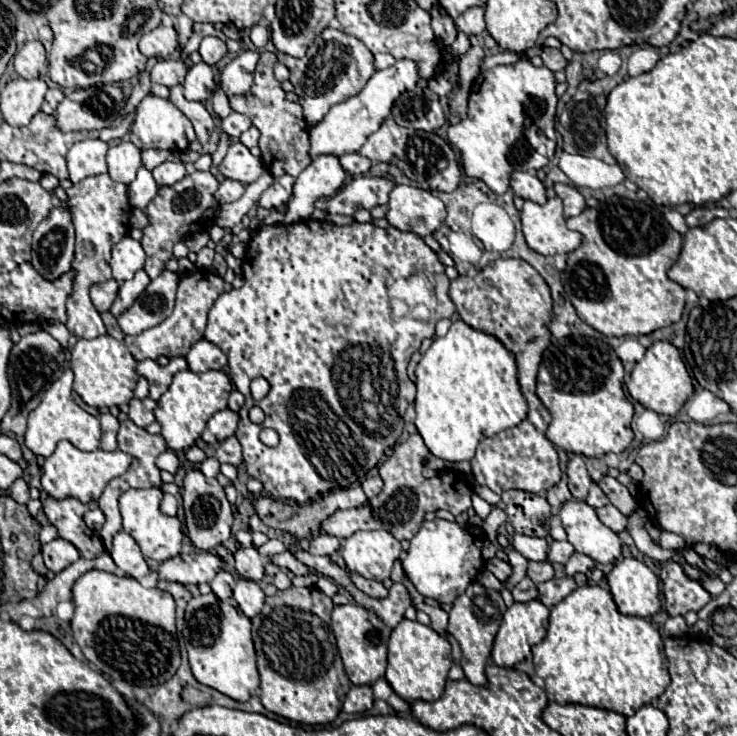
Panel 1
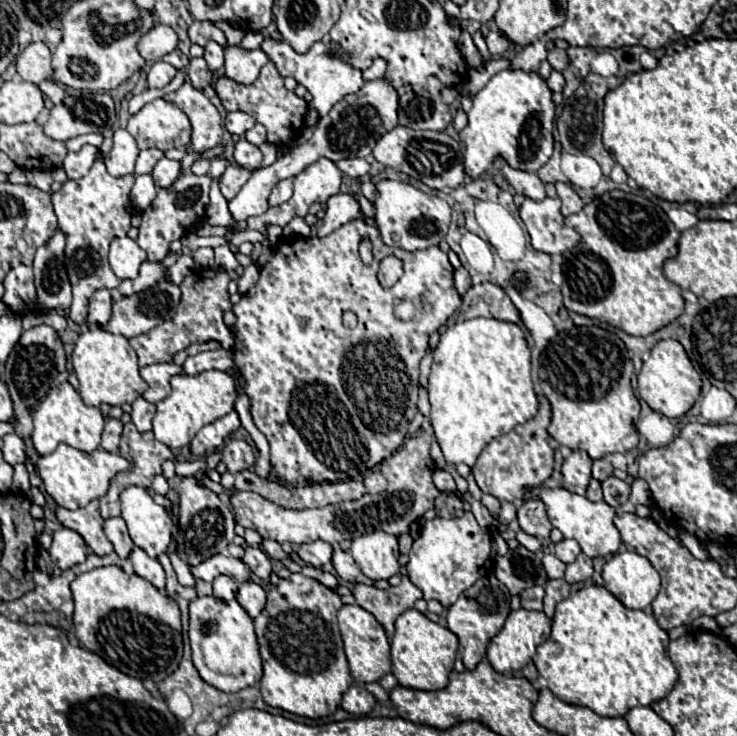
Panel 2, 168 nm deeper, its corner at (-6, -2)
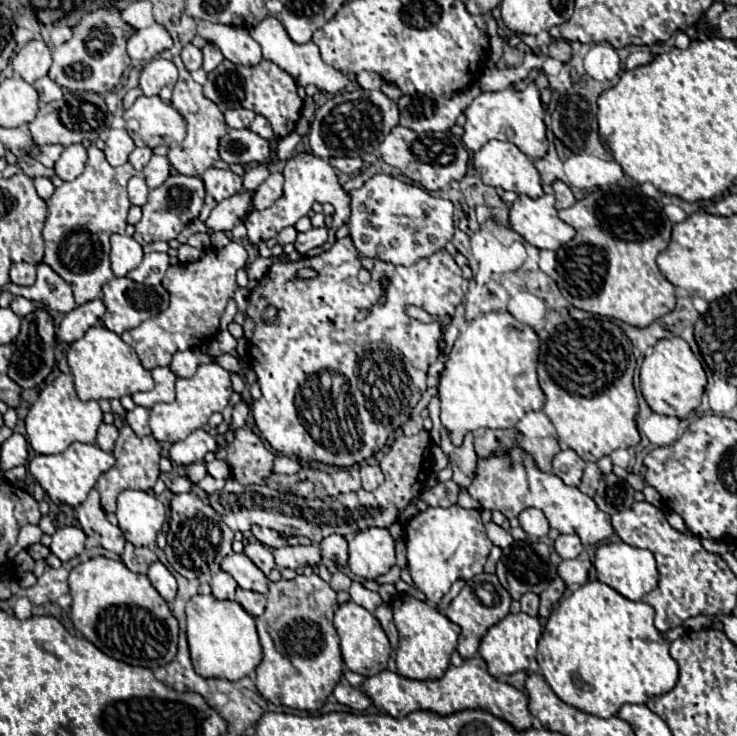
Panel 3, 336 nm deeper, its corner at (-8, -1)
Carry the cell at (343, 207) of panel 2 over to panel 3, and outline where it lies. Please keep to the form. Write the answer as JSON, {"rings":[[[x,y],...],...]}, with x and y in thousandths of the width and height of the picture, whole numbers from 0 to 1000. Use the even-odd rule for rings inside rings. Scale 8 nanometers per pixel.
{"rings":[[[423,310],[412,318],[404,318],[404,323],[399,329],[399,337],[407,345],[415,345],[418,340],[423,340],[429,334],[437,334],[442,326],[445,326],[445,310]]]}

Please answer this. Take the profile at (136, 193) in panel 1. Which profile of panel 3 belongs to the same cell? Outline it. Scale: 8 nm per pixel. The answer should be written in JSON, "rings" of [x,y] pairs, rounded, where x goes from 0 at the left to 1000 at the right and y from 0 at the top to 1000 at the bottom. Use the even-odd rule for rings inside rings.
{"rings":[[[182,239],[174,245],[174,269],[182,280],[195,280],[201,272],[201,253],[193,239]]]}

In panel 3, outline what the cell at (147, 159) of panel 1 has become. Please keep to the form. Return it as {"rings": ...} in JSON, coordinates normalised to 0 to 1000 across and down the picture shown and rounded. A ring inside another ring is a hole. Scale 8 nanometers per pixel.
{"rings":[[[182,201],[182,207],[176,209],[174,220],[185,228],[185,234],[190,234],[198,226],[198,220],[204,217],[204,212],[206,212],[204,201]]]}

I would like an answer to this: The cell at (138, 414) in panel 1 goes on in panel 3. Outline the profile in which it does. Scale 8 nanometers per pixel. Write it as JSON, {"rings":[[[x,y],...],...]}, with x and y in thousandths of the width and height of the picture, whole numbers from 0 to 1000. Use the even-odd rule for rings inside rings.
{"rings":[[[185,552],[182,557],[171,560],[168,571],[182,584],[185,592],[201,592],[204,590],[204,582],[201,582],[201,554]]]}

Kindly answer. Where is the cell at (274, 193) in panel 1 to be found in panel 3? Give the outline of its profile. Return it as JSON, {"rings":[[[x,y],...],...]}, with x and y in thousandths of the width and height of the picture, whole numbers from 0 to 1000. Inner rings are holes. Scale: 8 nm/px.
{"rings":[[[366,236],[345,261],[342,261],[342,283],[358,285],[369,280],[383,266],[385,239],[383,236]]]}

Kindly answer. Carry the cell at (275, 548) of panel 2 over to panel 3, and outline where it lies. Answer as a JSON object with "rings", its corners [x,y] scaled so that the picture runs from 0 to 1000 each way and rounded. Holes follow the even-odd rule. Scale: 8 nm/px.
{"rings":[[[342,715],[342,726],[355,736],[355,739],[361,739],[361,742],[366,742],[366,745],[383,745],[389,742],[388,731],[380,726],[380,723],[374,723],[374,720],[366,720],[366,717],[353,717],[353,715]]]}

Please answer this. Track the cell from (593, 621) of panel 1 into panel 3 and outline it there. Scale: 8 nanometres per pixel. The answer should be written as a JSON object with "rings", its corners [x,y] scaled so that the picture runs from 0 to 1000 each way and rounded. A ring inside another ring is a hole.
{"rings":[[[806,788],[782,799],[744,840],[730,872],[727,897],[735,918],[763,954],[798,970],[828,976],[844,957],[877,957],[879,948],[904,943],[915,935],[920,924],[920,902],[906,889],[906,880],[906,867],[887,851],[887,826],[882,821],[871,815],[852,815],[828,796]]]}

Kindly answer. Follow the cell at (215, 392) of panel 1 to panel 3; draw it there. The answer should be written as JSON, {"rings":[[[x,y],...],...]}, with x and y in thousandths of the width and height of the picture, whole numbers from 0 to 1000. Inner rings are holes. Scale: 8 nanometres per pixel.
{"rings":[[[293,492],[274,495],[261,514],[239,516],[236,530],[239,530],[239,543],[233,549],[209,549],[204,554],[204,584],[214,601],[236,603],[242,598],[250,598],[258,587],[274,582],[290,560],[301,560],[315,538],[312,508]]]}

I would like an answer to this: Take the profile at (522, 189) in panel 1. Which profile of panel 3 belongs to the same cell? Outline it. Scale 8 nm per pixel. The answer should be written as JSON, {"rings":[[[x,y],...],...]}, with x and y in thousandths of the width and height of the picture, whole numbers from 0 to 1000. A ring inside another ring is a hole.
{"rings":[[[665,190],[662,196],[657,196],[657,201],[651,201],[651,207],[643,209],[643,231],[651,236],[654,247],[670,255],[681,255],[681,258],[695,258],[700,264],[714,264],[719,269],[733,269],[735,253],[733,253],[733,236],[725,228],[722,217],[716,212],[711,212],[711,207],[706,207],[695,193],[678,193],[678,190]]]}

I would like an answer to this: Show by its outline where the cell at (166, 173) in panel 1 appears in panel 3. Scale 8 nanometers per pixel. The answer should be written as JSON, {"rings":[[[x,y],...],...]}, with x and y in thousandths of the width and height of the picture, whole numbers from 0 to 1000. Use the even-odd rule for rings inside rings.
{"rings":[[[206,212],[204,220],[193,228],[193,239],[201,250],[201,255],[217,253],[231,239],[231,223],[223,212]]]}

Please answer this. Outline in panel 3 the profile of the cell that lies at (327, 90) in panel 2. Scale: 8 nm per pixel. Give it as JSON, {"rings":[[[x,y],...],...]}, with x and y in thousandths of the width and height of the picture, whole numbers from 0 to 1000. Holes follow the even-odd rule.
{"rings":[[[361,22],[350,35],[345,35],[345,38],[339,41],[339,46],[342,46],[342,52],[355,63],[355,76],[358,76],[361,82],[374,84],[374,87],[377,87],[383,95],[388,95],[407,117],[426,114],[426,117],[431,117],[434,122],[442,122],[445,128],[456,128],[459,122],[469,120],[472,106],[469,106],[464,98],[459,98],[456,92],[440,87],[440,82],[434,79],[431,63],[429,63],[426,57],[402,60],[402,57],[391,49],[391,43],[385,41],[385,35],[383,35],[383,30],[380,30],[377,24]]]}

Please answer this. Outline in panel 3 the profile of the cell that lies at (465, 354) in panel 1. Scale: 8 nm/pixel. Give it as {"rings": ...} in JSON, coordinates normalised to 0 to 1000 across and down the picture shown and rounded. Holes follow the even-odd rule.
{"rings":[[[662,424],[640,435],[632,451],[621,459],[621,465],[611,476],[611,486],[605,492],[605,508],[597,516],[594,535],[600,546],[600,576],[608,582],[613,601],[627,603],[627,595],[635,584],[646,582],[697,582],[719,558],[735,557],[741,538],[730,524],[727,495],[730,495],[730,454],[722,443],[708,440],[692,424]]]}

